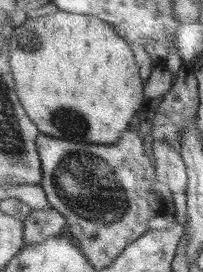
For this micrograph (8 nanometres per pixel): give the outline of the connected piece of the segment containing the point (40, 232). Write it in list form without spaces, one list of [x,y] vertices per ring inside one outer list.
[[[52,208],[32,211],[24,220],[25,247],[65,233],[66,229],[66,220],[58,211]]]

